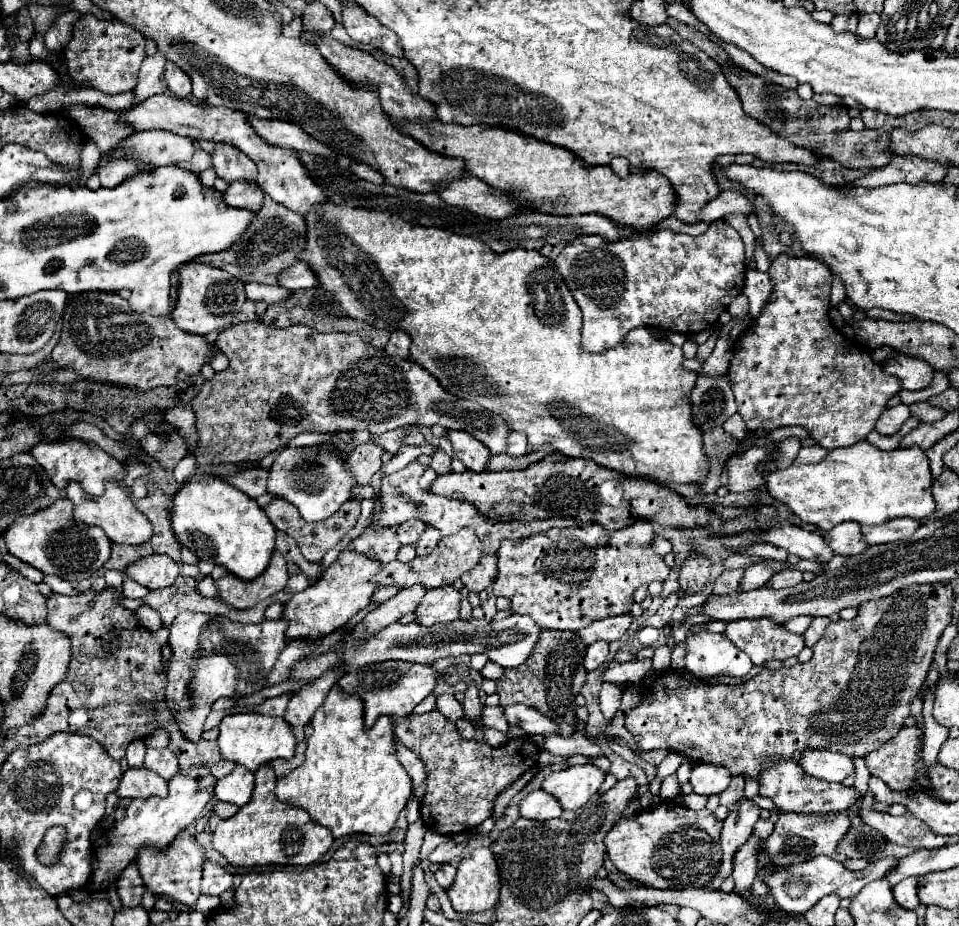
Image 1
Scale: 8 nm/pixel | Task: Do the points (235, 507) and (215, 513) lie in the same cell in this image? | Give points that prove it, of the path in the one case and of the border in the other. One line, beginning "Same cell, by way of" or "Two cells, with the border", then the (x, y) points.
Same cell, by way of (225, 515)

